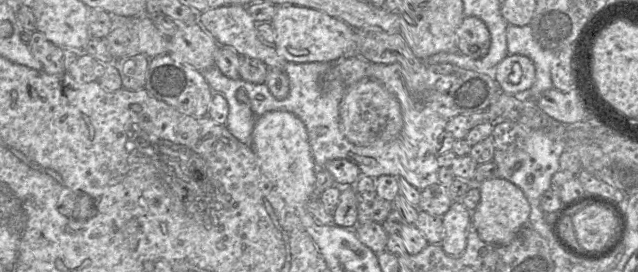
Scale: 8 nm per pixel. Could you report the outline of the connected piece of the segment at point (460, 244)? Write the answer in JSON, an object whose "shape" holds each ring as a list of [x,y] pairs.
{"shape":[[[454,201],[441,217],[445,229],[445,236],[440,243],[441,247],[450,256],[462,255],[467,246],[472,211],[462,201]]]}

